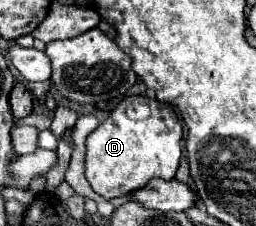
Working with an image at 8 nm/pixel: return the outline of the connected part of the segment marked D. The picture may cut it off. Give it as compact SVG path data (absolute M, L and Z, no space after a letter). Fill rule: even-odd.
M146 95L130 96L118 103L118 107L100 123L86 139L86 179L90 187L104 199L120 197L130 191L142 189L150 179L174 179L180 155L182 155L182 125L170 105L158 103L155 97Z

